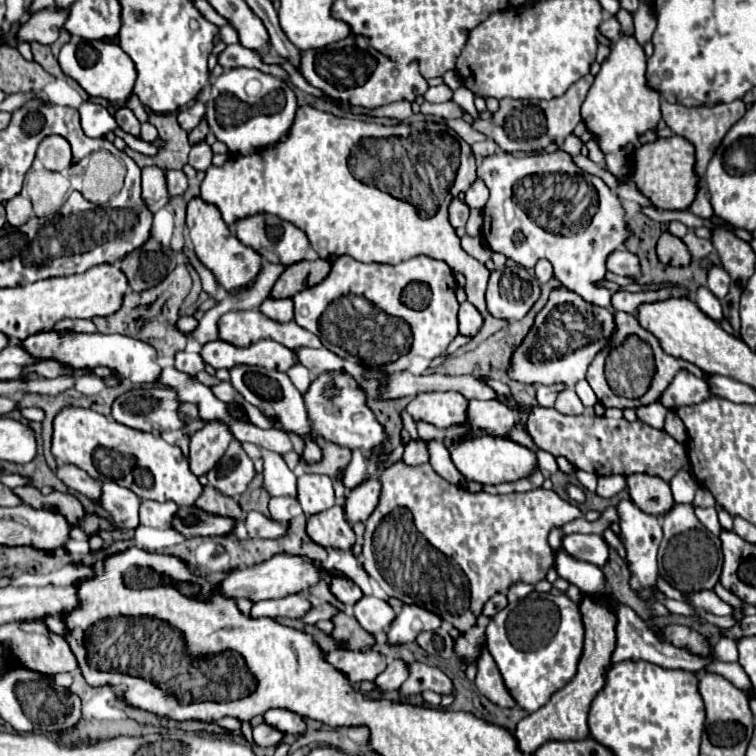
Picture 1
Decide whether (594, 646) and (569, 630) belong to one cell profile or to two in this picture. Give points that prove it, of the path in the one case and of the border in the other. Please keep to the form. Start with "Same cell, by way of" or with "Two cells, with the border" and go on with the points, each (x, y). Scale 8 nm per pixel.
Two cells, with the border (541, 707), (546, 705), (549, 699), (559, 689), (565, 687), (577, 674), (577, 665), (583, 654), (585, 634), (578, 604)

